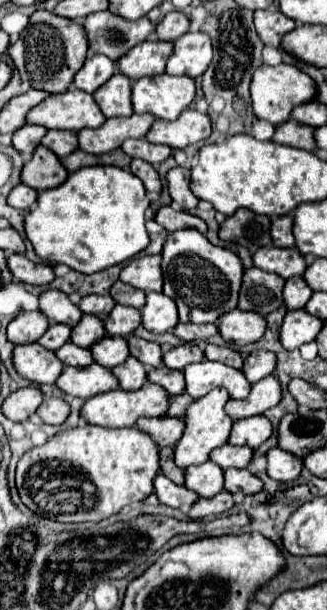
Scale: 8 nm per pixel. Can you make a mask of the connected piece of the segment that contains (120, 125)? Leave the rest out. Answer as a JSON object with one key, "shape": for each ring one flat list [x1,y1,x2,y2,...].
{"shape":[[133,114,129,118,109,118,99,128,77,132,79,150,87,154,105,154,119,148,127,138,145,138,153,124,151,114]]}

